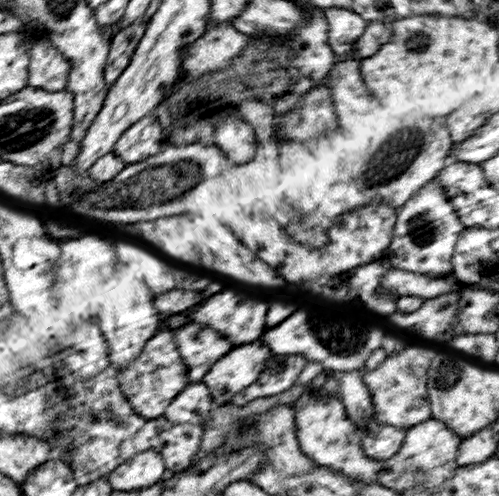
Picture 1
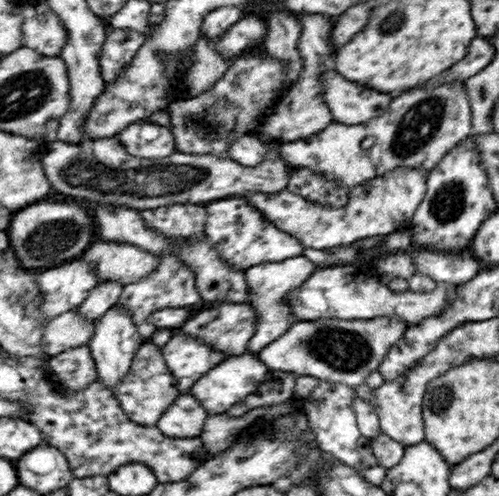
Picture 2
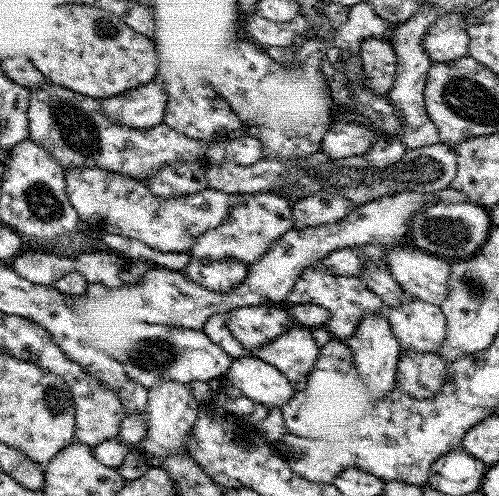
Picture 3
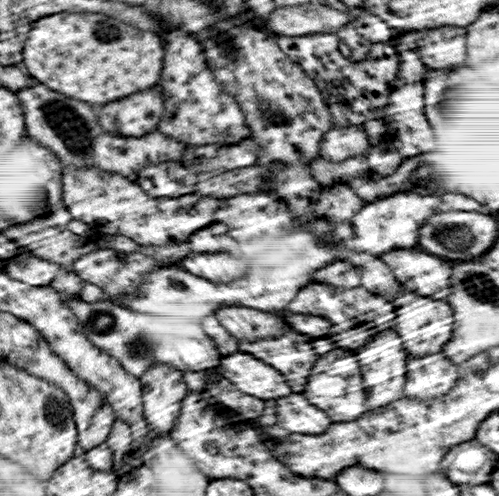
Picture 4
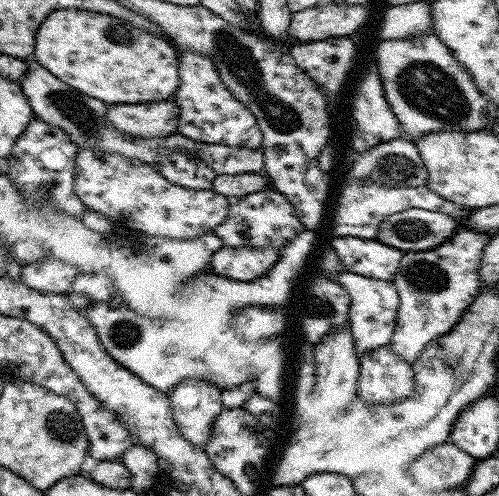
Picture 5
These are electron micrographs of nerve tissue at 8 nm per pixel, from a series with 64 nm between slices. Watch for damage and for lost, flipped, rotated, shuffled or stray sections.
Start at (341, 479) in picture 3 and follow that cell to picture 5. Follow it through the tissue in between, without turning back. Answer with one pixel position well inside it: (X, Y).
(330, 490)

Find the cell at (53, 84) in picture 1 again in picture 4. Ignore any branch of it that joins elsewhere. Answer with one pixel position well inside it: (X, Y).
(444, 49)

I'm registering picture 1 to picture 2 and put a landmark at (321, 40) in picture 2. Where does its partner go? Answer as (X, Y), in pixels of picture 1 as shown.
(350, 40)

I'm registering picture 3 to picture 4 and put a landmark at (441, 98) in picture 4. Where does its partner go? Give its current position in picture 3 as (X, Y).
(439, 89)

